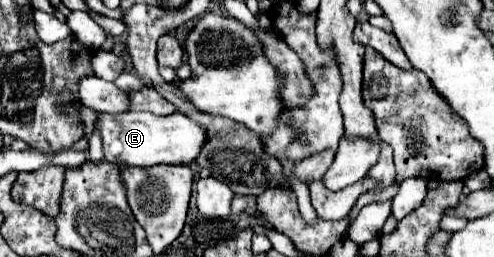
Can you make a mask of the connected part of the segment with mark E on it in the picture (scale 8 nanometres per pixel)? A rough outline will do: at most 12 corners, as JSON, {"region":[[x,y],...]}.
{"region":[[95,113],[107,163],[191,163],[205,129],[183,113]]}

